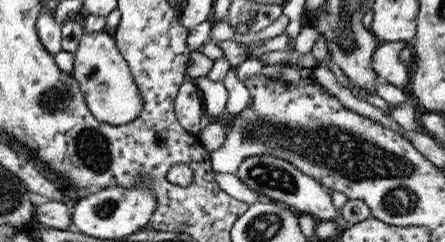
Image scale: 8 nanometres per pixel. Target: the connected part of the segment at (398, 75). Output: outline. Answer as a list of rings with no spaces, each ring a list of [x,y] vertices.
[[[409,41],[380,43],[378,50],[371,57],[371,66],[379,79],[386,80],[387,84],[398,89],[407,84],[407,68],[401,64],[399,53],[410,44]]]

